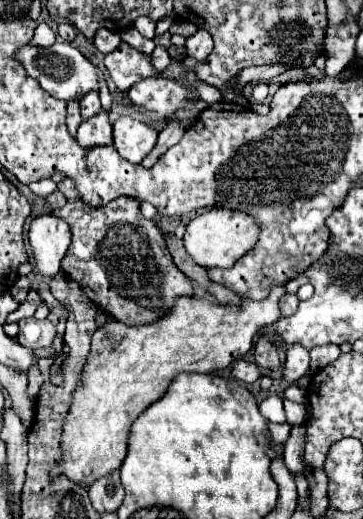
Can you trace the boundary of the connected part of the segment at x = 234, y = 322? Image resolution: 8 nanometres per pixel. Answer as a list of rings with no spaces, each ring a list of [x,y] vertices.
[[[274,282],[270,286],[270,294],[264,300],[252,300],[240,296],[240,304],[212,304],[196,294],[176,296],[174,306],[168,310],[168,314],[152,324],[126,326],[124,322],[110,320],[104,326],[100,326],[92,334],[92,350],[84,366],[82,390],[76,392],[64,422],[64,434],[62,434],[64,456],[58,462],[58,466],[52,470],[52,476],[64,472],[68,478],[72,478],[74,482],[82,482],[88,488],[94,482],[94,478],[110,474],[112,470],[120,468],[128,450],[130,426],[134,424],[134,420],[140,416],[142,410],[146,410],[158,398],[162,398],[164,388],[168,388],[172,378],[180,372],[210,374],[246,356],[254,346],[254,338],[258,336],[258,332],[264,326],[274,324],[276,318],[280,318],[278,300],[284,294],[286,294],[286,284]]]

